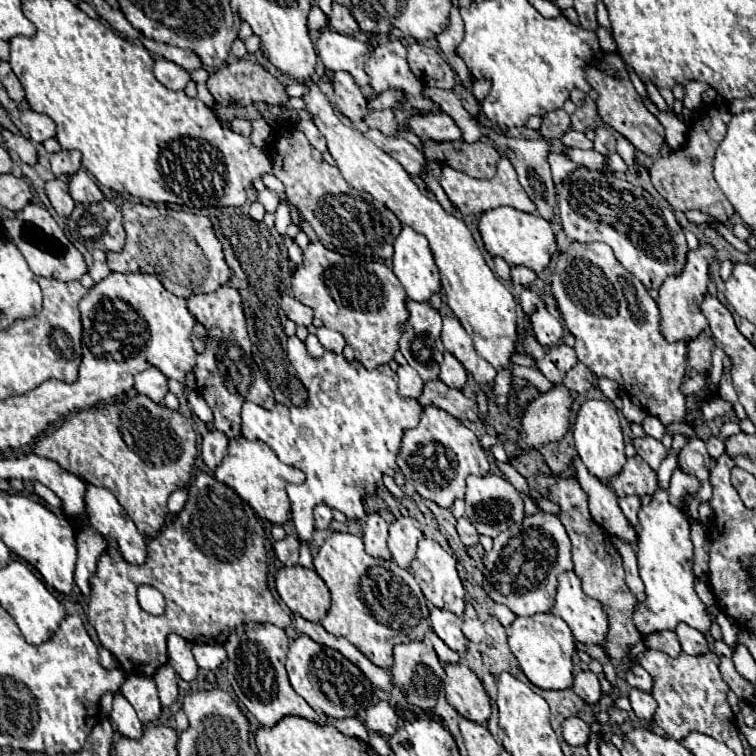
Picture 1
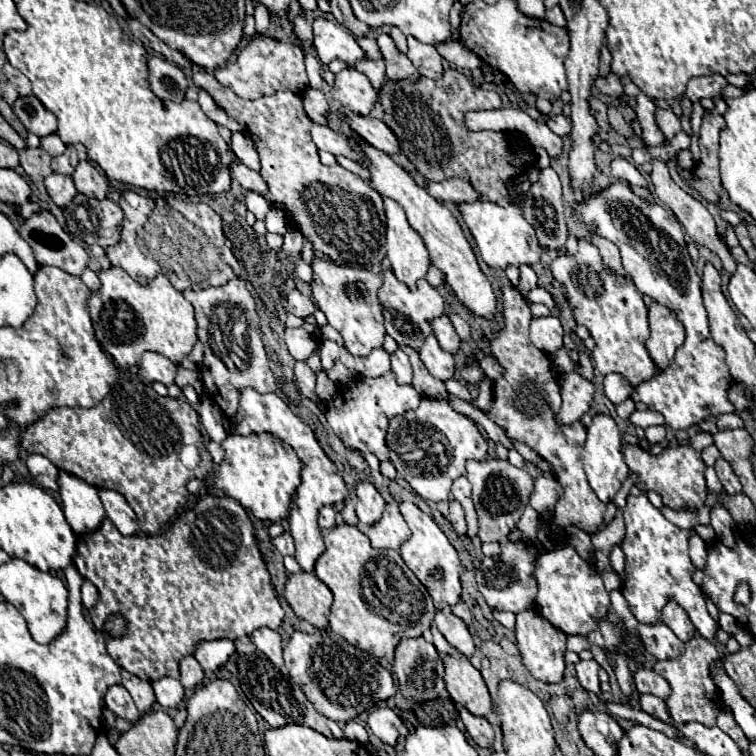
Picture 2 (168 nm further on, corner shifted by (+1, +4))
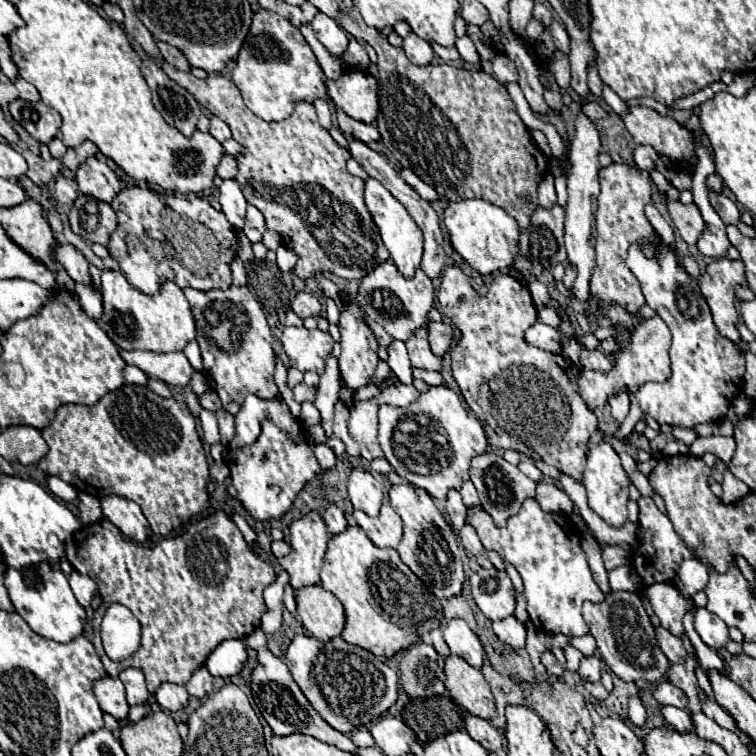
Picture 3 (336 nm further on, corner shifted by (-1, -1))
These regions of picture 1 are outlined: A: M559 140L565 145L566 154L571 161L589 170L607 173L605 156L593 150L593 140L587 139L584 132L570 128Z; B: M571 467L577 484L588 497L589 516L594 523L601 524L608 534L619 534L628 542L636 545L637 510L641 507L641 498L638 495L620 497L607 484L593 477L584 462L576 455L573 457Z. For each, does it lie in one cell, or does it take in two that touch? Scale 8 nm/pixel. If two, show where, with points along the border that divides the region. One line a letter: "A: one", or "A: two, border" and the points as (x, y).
A: two, border (565, 149), (567, 147), (577, 147), (592, 150)
B: two, border (618, 498), (616, 503), (620, 511), (628, 524), (634, 527)

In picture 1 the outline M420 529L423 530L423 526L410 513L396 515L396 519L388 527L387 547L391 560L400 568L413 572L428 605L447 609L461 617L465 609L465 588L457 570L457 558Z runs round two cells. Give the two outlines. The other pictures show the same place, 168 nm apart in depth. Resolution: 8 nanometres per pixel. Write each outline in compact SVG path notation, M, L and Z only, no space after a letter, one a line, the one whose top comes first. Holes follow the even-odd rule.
M410 513L396 515L396 519L388 527L387 547L400 568L409 570L412 558L417 550L417 541L425 535L421 523Z
M425 534L417 541L417 550L409 566L415 575L428 605L447 609L461 617L465 607L465 588L457 570L457 558L444 550L437 541Z

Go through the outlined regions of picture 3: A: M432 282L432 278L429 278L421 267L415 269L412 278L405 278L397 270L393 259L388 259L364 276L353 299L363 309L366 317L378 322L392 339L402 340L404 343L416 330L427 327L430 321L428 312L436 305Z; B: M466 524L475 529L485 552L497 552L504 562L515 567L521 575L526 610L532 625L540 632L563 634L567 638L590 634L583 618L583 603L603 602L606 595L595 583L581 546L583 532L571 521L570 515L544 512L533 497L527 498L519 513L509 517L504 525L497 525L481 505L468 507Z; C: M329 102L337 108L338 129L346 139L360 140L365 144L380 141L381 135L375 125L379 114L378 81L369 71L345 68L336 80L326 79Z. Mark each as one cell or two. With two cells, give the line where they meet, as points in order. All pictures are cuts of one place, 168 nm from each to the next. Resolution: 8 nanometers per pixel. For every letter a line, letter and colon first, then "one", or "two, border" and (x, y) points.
A: one
B: one
C: two, border (337, 108), (342, 109), (354, 119), (374, 124)

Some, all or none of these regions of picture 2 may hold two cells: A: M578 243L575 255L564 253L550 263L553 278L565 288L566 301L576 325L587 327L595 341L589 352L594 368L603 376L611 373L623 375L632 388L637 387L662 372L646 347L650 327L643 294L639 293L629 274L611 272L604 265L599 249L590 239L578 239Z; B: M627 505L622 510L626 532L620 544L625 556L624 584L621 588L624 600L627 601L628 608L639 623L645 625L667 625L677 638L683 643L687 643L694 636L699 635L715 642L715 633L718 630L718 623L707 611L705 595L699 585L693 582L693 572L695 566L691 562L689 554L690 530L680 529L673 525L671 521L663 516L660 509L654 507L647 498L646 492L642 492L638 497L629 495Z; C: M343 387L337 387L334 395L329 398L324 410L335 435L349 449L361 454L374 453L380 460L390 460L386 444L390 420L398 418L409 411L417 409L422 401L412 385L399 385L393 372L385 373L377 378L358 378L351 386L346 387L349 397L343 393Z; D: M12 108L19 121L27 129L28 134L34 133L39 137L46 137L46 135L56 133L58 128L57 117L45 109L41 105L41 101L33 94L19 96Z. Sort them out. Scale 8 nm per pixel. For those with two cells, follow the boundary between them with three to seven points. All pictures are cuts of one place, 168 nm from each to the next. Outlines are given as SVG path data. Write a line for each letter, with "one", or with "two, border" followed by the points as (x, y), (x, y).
A: one
B: two, border (662, 622), (661, 609), (672, 600), (686, 614), (697, 634)
C: one
D: one

